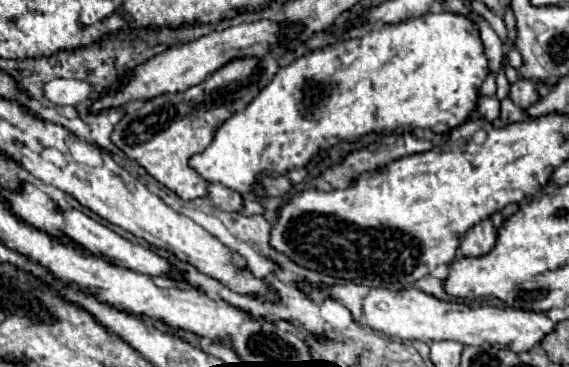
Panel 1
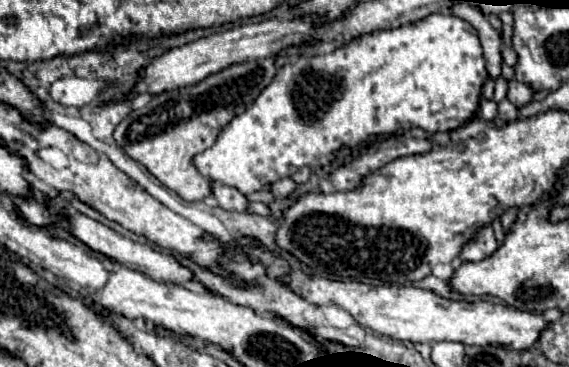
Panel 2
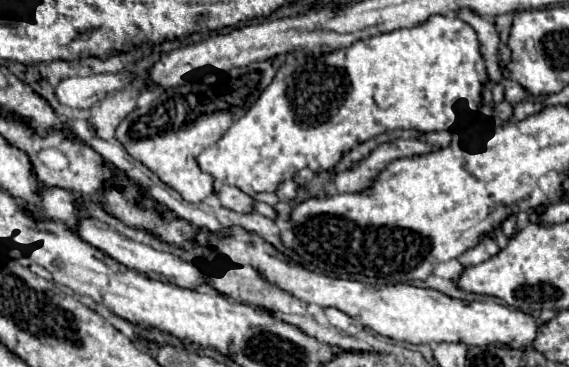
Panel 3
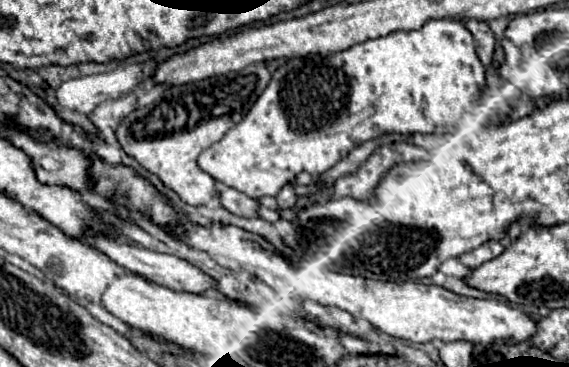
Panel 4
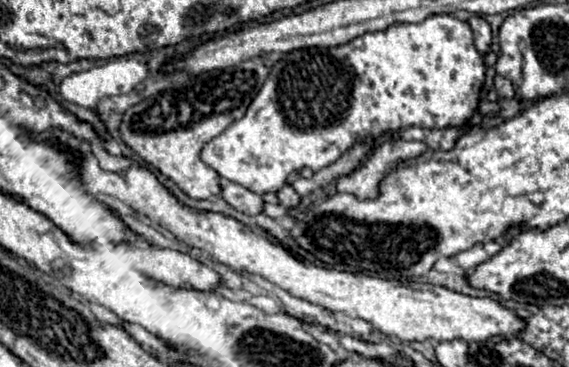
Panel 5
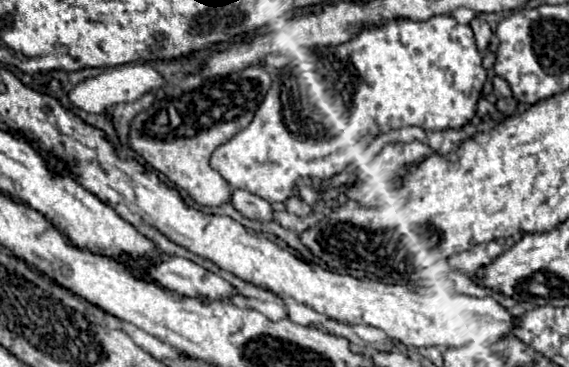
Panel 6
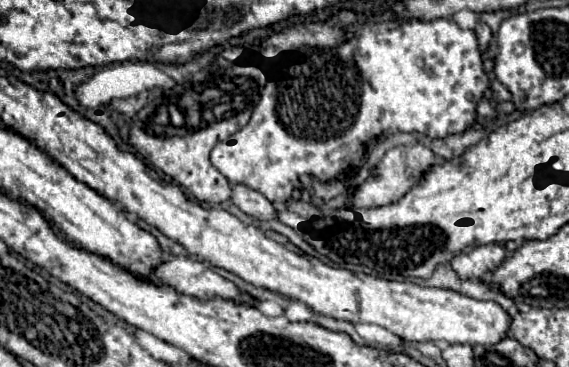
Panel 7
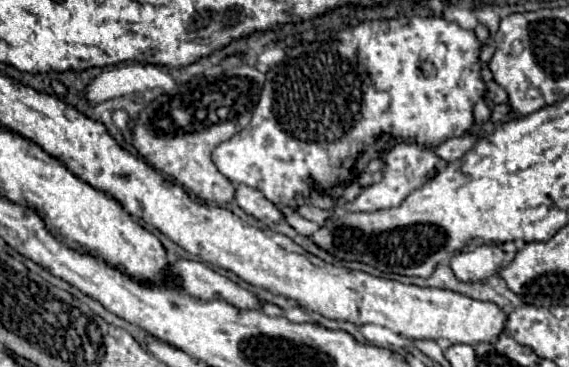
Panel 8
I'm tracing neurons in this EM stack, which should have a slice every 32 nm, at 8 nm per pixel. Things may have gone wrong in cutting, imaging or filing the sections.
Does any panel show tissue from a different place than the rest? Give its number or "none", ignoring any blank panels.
none

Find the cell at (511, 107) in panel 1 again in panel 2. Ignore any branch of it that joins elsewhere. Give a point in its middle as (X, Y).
(506, 110)

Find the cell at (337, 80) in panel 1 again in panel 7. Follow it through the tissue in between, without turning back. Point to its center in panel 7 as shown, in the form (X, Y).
(322, 108)

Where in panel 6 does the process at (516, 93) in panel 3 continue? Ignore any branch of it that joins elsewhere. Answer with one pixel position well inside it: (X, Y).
(501, 89)

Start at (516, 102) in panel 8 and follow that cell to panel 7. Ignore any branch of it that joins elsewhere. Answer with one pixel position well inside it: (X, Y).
(558, 55)

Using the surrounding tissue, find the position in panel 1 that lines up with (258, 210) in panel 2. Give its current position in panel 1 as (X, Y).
(258, 210)

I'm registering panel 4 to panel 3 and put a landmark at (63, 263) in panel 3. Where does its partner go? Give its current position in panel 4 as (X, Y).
(60, 265)

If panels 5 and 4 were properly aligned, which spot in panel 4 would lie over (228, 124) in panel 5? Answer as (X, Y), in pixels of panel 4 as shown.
(228, 129)

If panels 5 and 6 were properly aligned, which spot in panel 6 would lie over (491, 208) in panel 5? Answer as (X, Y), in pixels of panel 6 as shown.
(492, 208)

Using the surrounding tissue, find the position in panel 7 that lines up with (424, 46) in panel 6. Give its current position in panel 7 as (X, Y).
(426, 49)

